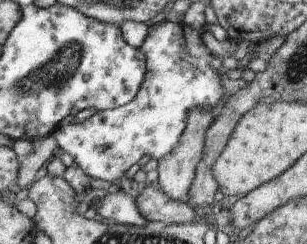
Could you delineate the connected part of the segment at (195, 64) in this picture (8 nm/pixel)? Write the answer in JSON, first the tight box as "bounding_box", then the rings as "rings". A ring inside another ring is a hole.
{"bounding_box":[53,19,223,183],"rings":[[[159,19],[147,26],[148,33],[139,48],[145,57],[144,79],[133,100],[53,132],[58,146],[69,152],[91,178],[114,183],[145,154],[158,161],[177,144],[189,110],[196,106],[213,109],[223,96],[219,85],[222,78],[207,64],[213,57],[201,38],[202,32],[181,23],[161,23]]]}

